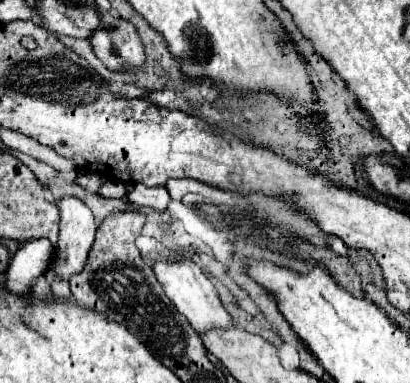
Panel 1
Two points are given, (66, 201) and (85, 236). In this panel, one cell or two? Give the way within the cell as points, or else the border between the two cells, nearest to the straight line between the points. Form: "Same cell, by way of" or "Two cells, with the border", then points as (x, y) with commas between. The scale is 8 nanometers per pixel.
Same cell, by way of (74, 220)

